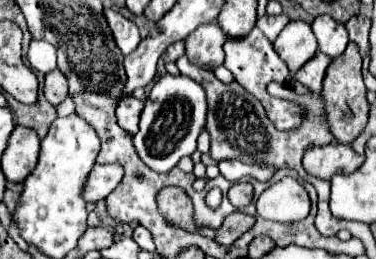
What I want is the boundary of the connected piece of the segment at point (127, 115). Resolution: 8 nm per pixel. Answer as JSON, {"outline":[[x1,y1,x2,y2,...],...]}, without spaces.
{"outline":[[125,97,119,101,115,115,121,129,125,129,129,135,135,135,135,129,139,129,139,113,143,111,143,101,135,97]]}

